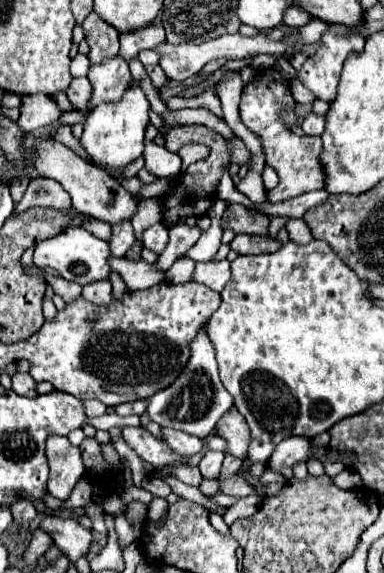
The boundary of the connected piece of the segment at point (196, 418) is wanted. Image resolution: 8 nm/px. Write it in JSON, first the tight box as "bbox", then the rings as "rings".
{"bbox":[147,328,233,438],"rings":[[[205,328],[197,334],[197,338],[191,344],[191,360],[179,380],[171,384],[165,390],[159,390],[155,396],[149,398],[147,416],[151,416],[153,422],[165,428],[183,430],[187,434],[193,434],[197,438],[205,438],[217,424],[217,420],[233,406],[233,396],[223,388],[217,372],[217,360],[215,350],[207,338]]]}

